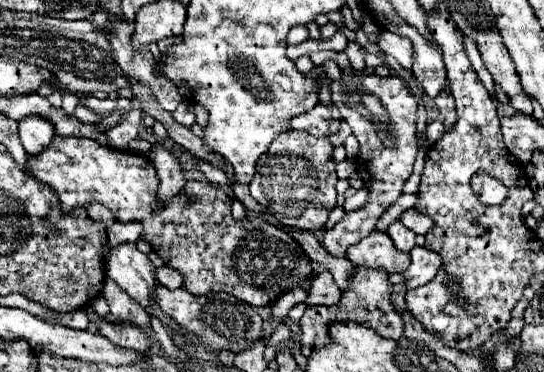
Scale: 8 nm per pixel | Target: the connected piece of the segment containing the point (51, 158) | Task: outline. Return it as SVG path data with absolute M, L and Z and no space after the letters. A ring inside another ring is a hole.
M54 135L52 143L40 155L28 159L28 167L36 179L56 189L64 213L70 213L72 209L78 207L86 207L90 203L102 203L116 215L118 223L138 221L142 225L142 237L146 239L146 243L150 243L152 251L164 261L166 267L180 271L184 279L182 289L190 291L192 295L206 295L208 291L224 291L254 307L262 307L274 303L286 291L300 287L304 281L310 283L316 277L314 263L304 253L300 243L292 239L290 233L274 227L262 217L246 217L242 221L236 221L230 211L232 197L224 189L212 183L192 179L168 203L160 203L158 199L160 179L156 167L142 153L118 151L100 145L88 137Z

